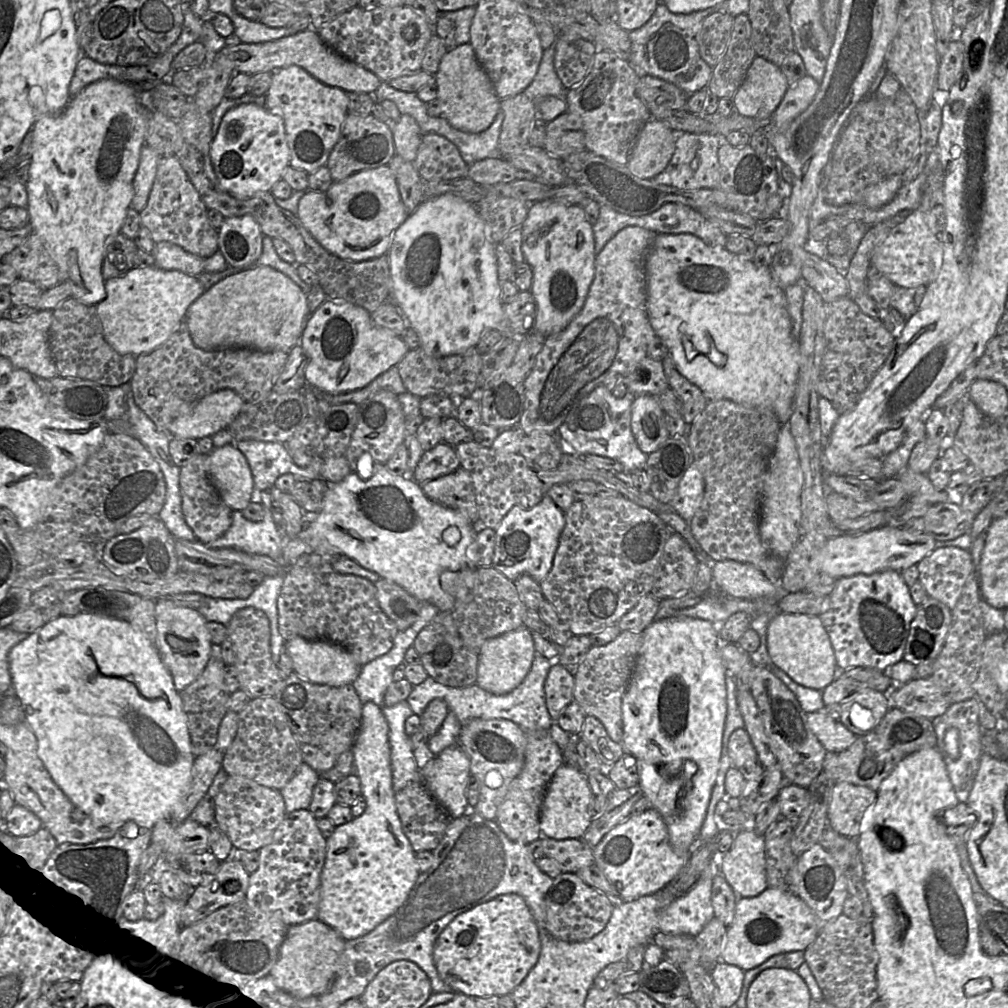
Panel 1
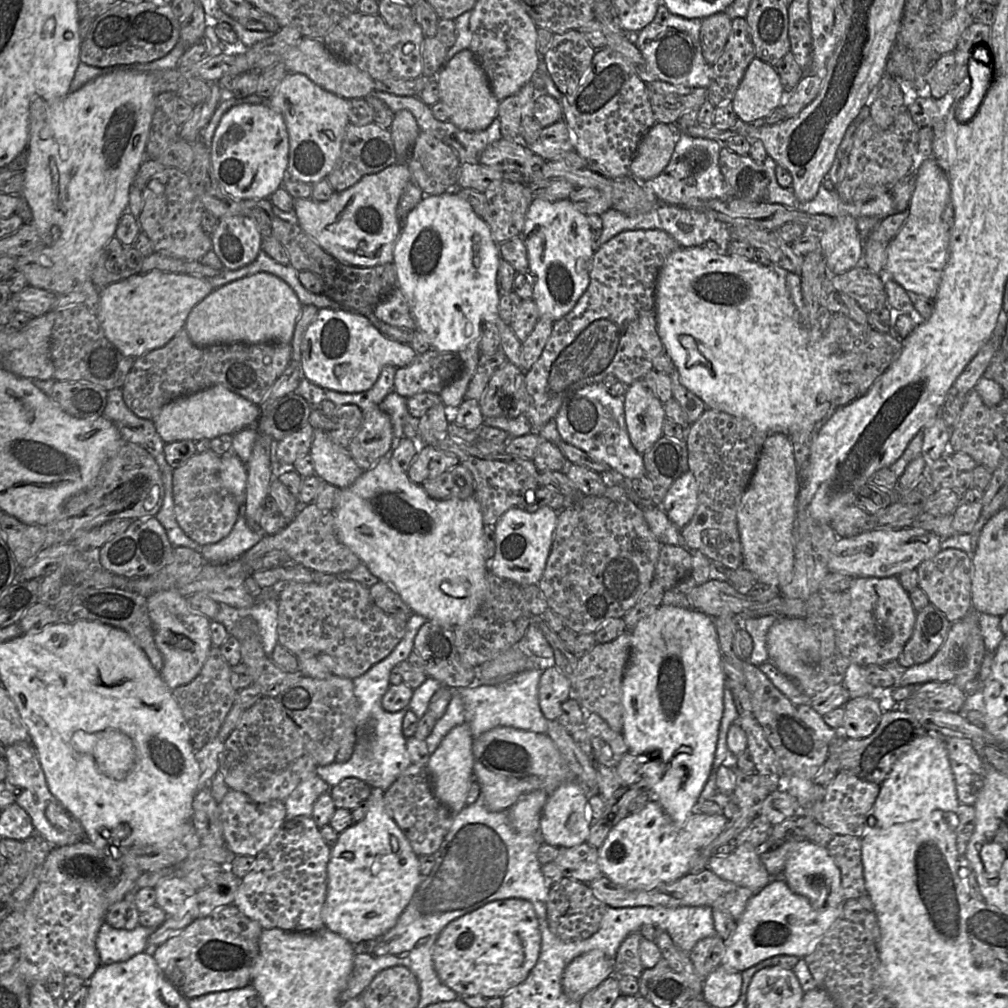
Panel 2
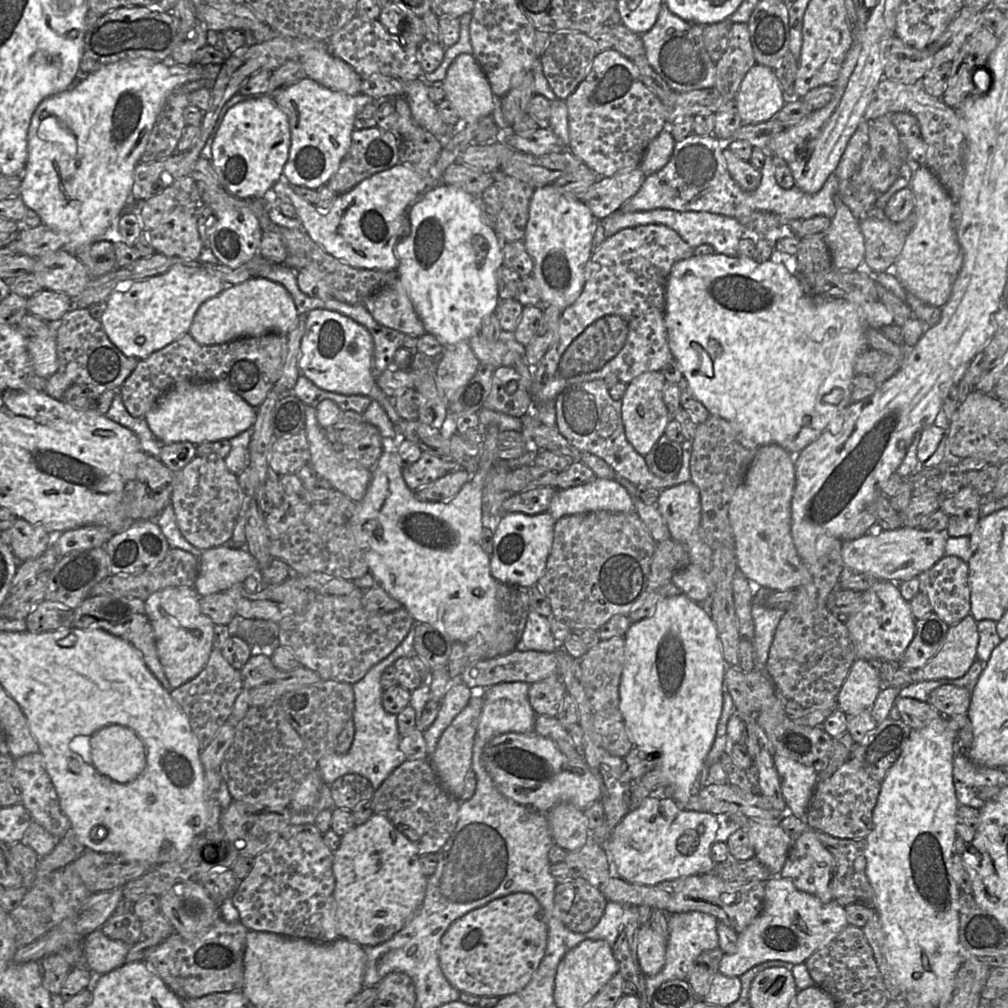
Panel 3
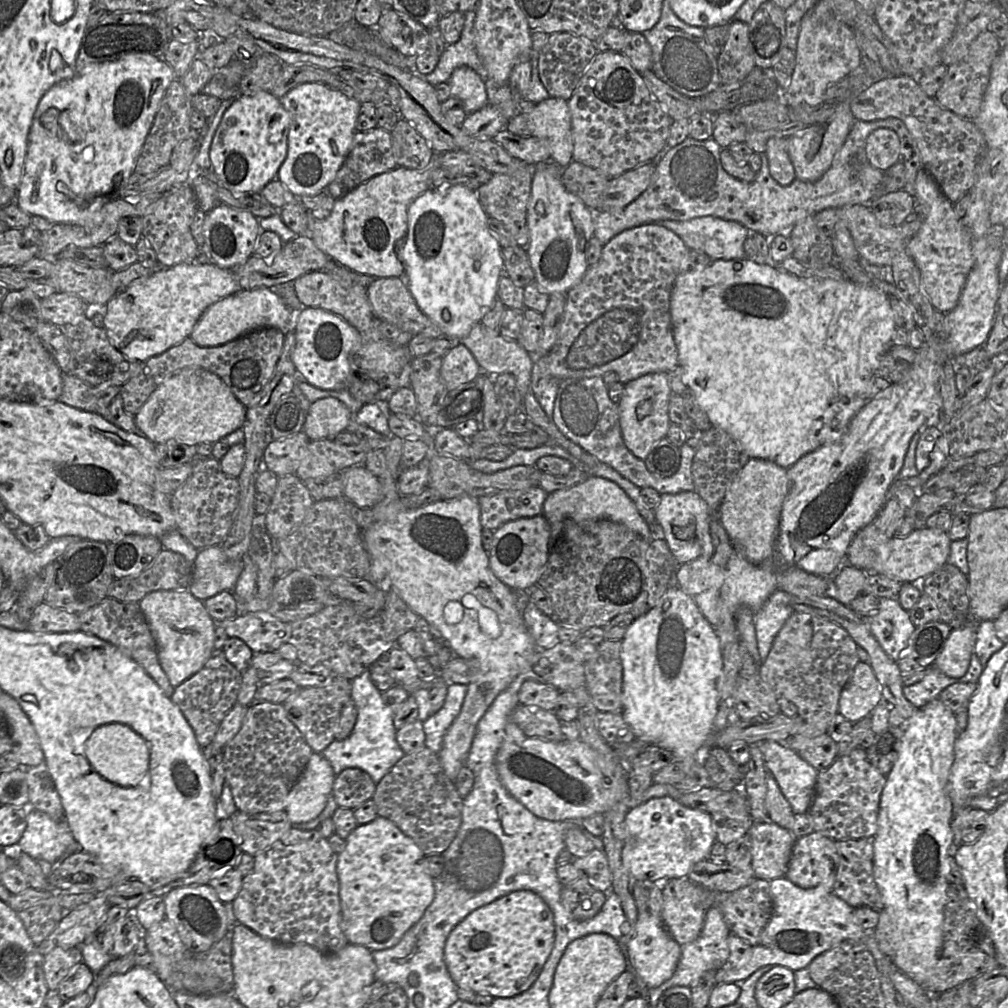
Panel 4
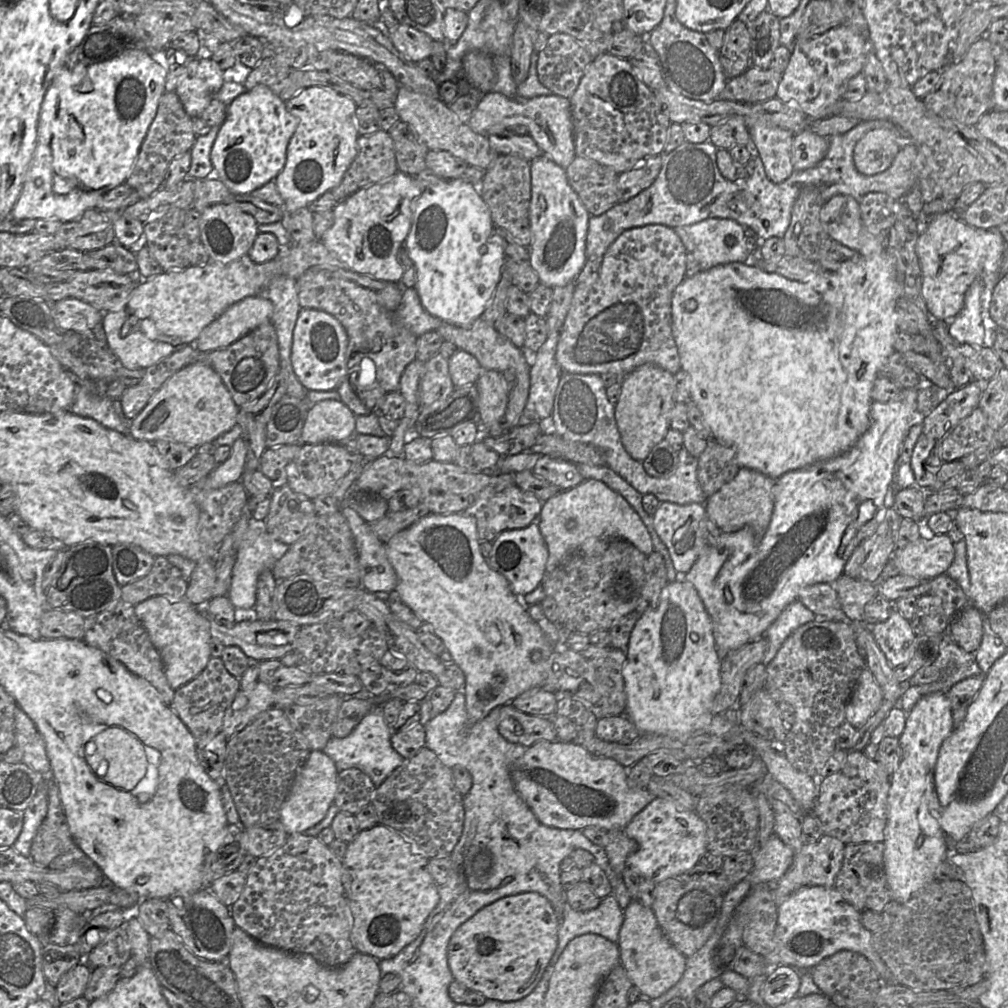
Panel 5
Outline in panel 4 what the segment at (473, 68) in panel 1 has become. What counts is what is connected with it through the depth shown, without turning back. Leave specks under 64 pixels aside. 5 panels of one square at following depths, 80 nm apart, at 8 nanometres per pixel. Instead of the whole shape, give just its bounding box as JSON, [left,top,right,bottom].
[448,66,488,115]

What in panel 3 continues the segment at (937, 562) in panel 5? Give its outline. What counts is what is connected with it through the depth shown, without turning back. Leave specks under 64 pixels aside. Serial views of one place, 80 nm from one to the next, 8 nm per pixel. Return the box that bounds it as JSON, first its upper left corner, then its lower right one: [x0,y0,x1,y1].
[841,526,946,584]

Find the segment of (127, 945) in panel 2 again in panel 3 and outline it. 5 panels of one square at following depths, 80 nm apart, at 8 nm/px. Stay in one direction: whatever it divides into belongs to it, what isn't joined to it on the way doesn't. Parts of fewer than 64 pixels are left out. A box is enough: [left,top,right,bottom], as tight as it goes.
[84,929,131,974]

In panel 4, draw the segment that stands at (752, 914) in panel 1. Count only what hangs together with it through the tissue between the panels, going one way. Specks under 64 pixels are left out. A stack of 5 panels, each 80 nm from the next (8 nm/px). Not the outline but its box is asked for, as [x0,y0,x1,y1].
[716,877,872,985]

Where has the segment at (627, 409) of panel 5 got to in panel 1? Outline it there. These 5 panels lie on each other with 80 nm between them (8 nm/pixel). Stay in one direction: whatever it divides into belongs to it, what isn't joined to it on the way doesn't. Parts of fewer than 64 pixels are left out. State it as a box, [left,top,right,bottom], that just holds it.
[631,394,670,455]

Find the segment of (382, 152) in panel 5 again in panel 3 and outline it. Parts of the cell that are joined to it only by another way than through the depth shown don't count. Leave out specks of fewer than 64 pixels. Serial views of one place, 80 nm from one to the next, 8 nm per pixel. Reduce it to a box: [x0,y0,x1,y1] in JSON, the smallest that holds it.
[326,126,399,195]

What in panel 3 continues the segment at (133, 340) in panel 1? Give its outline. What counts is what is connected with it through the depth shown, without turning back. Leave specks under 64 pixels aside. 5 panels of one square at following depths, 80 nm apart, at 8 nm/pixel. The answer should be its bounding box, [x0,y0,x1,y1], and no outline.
[101,267,226,360]

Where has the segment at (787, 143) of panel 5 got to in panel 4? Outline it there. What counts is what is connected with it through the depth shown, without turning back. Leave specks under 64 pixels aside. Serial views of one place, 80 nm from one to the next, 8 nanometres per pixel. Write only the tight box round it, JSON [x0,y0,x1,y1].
[764,138,796,186]

